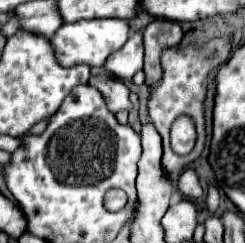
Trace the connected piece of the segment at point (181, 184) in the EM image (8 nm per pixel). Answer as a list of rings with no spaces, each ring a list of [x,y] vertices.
[[[185,170],[181,176],[179,176],[179,182],[177,182],[177,192],[185,198],[201,198],[203,196],[203,190],[199,186],[199,180],[195,176],[193,170]]]

